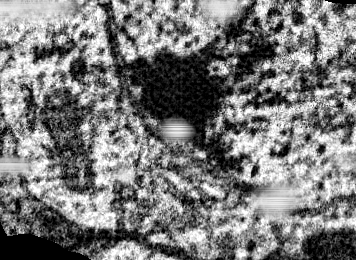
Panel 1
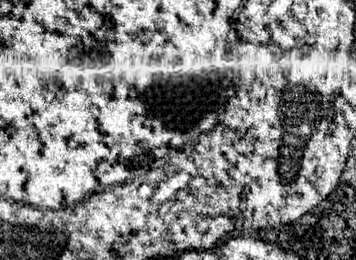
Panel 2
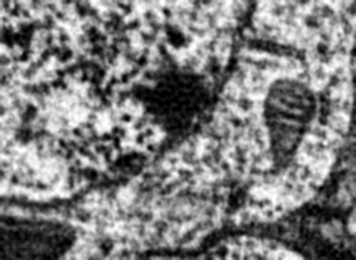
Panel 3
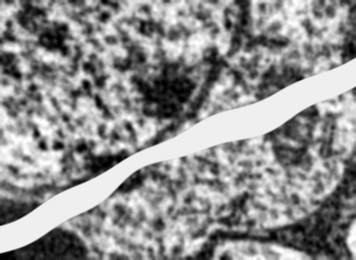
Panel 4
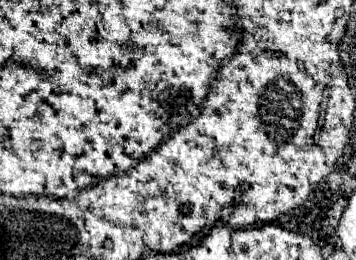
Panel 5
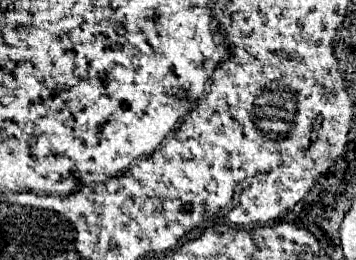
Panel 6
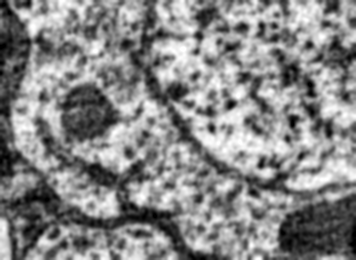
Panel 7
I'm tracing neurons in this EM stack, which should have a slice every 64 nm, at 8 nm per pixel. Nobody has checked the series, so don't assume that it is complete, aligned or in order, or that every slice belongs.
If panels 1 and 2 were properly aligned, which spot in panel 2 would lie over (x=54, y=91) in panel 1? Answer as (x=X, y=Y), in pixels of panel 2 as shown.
(x=309, y=91)

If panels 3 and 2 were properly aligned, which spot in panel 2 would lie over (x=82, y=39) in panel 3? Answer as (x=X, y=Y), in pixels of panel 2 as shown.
(x=74, y=39)

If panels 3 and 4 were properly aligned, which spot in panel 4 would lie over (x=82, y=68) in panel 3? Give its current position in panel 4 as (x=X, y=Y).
(x=78, y=58)

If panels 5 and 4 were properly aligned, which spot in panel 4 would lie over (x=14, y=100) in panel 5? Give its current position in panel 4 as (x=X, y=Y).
(x=9, y=88)

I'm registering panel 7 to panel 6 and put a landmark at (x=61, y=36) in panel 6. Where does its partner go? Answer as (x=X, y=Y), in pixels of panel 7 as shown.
(x=294, y=36)

